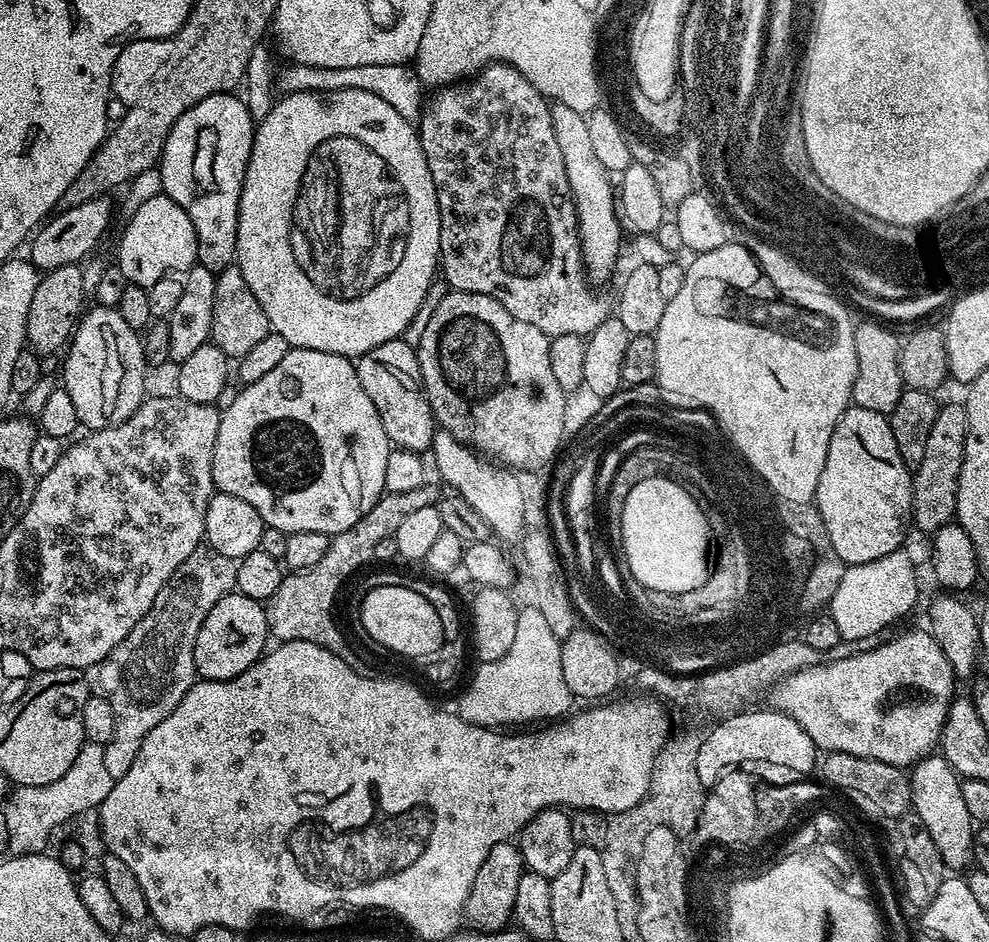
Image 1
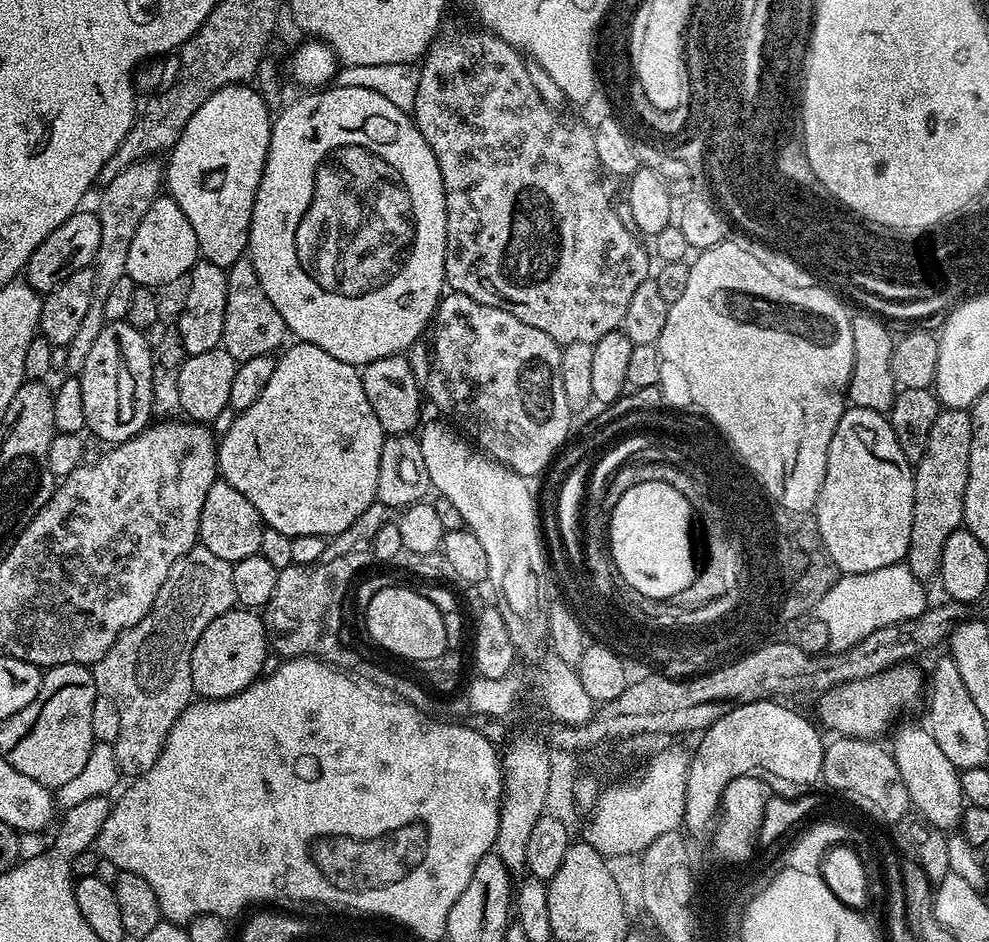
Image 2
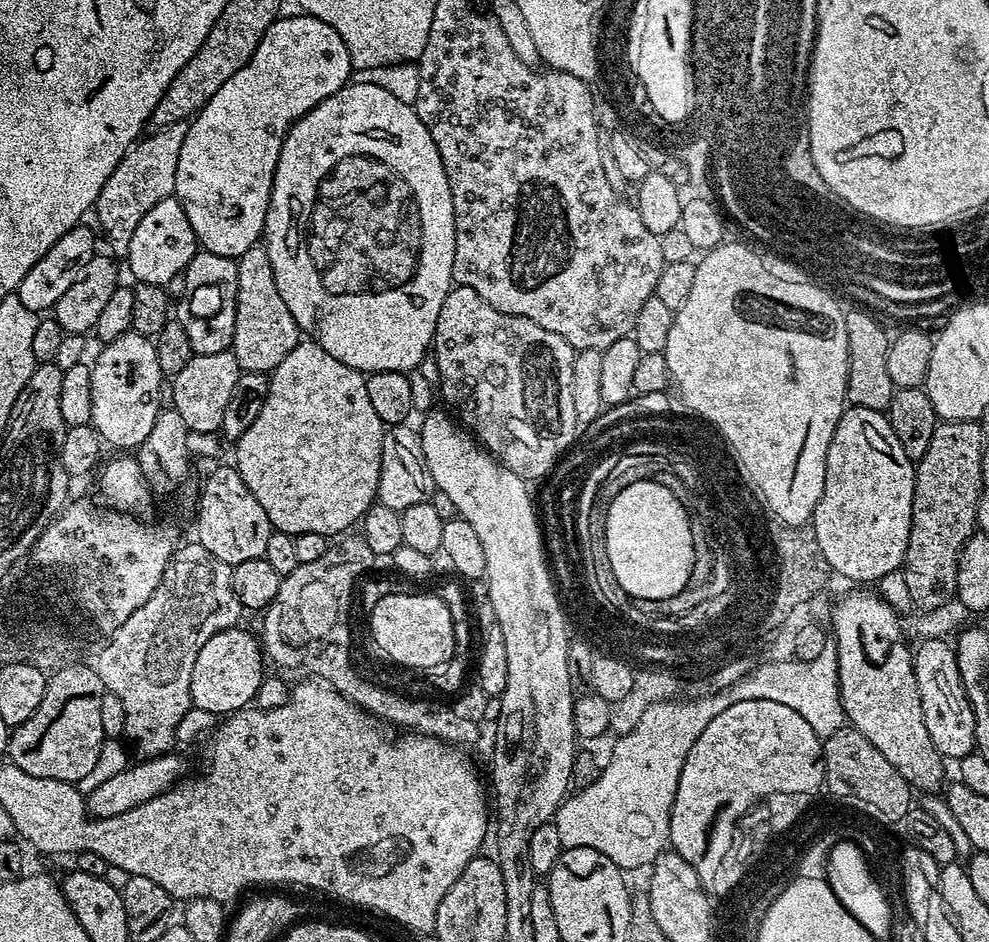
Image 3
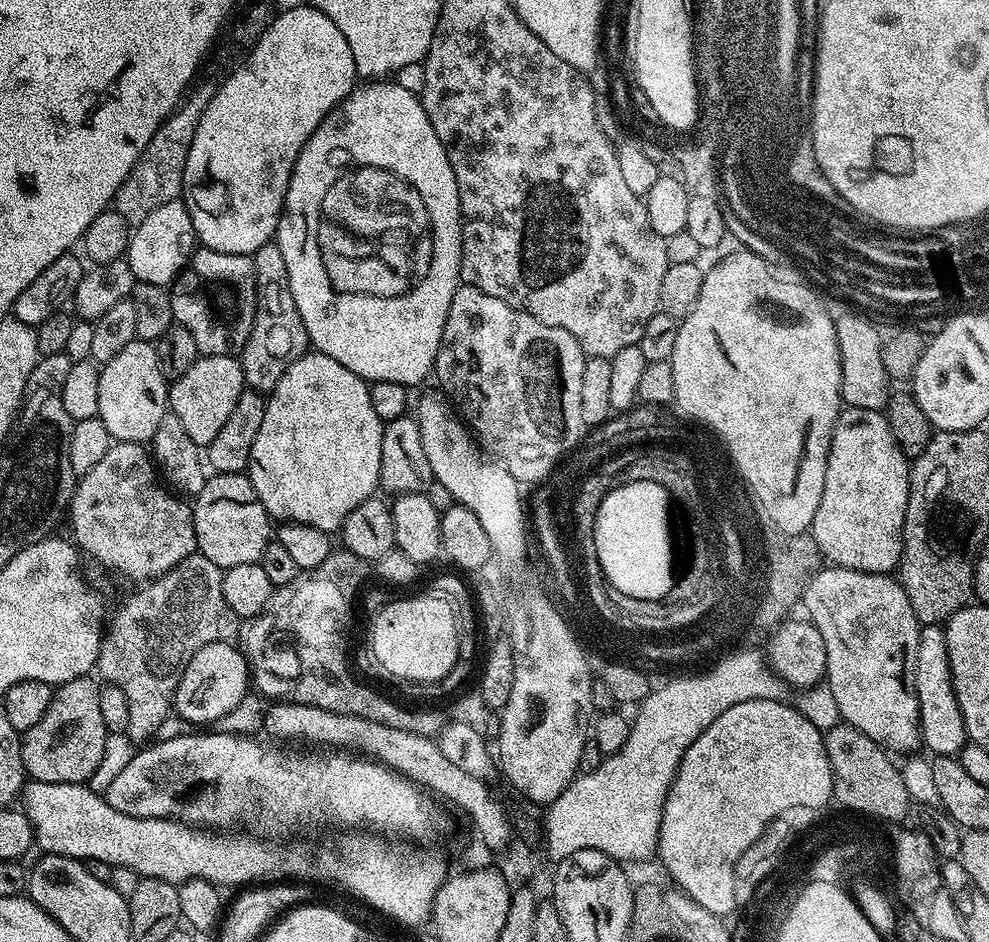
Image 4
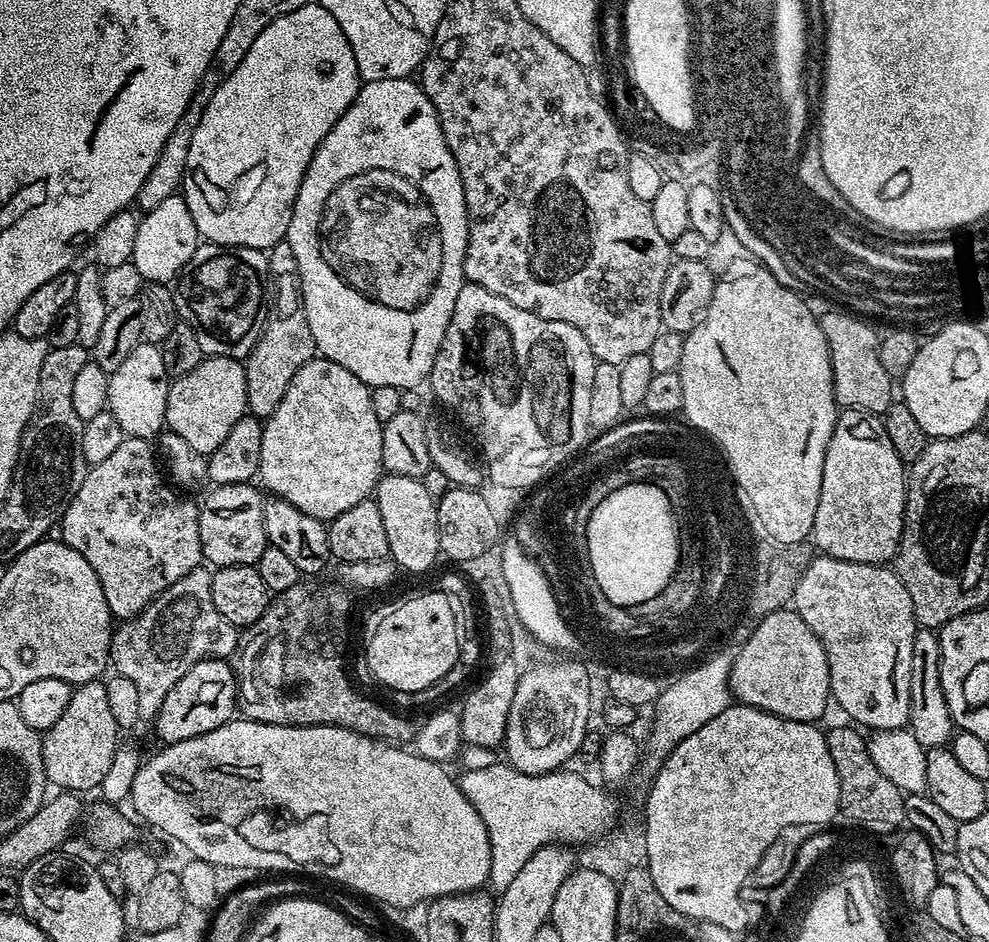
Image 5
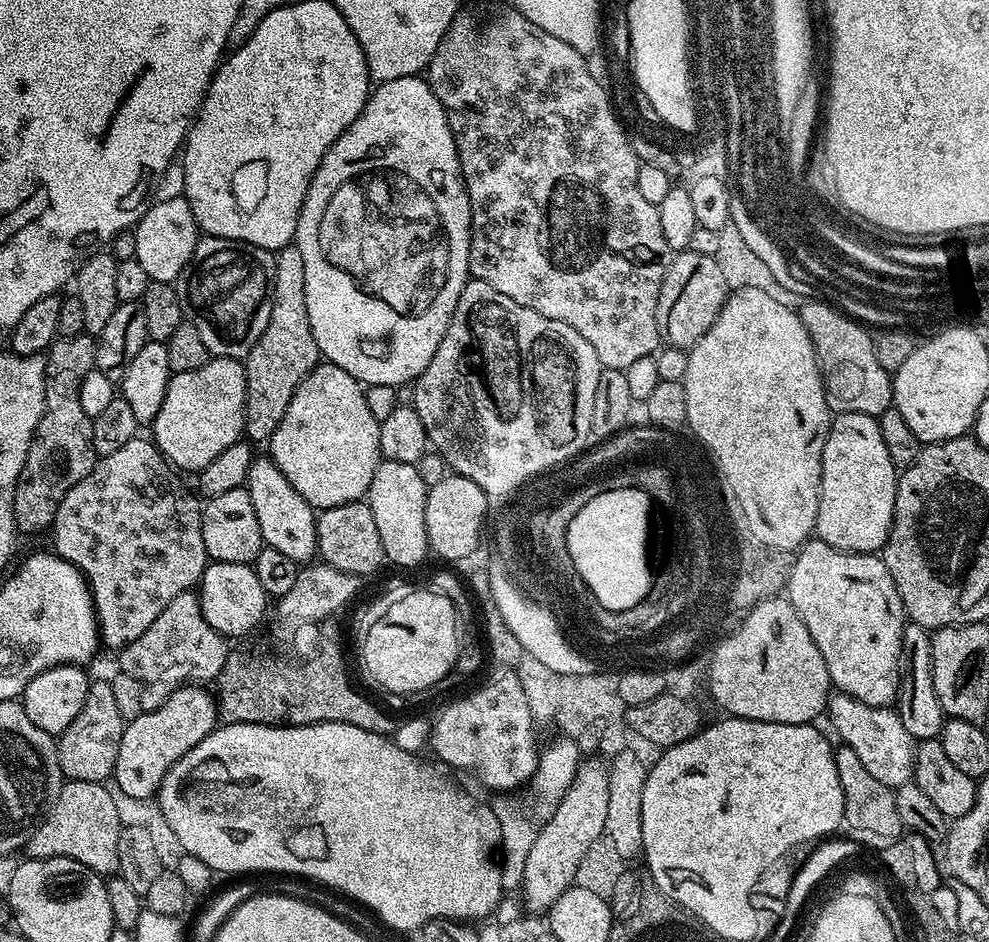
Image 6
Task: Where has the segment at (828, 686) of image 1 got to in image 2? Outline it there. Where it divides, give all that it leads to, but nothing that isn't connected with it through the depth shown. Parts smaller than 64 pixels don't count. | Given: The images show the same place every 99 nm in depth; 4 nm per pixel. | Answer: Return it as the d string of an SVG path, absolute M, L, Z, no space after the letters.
M912 662L896 664L875 676L850 681L824 692L819 697L821 720L819 723L825 729L833 728L833 733L841 736L853 736L863 740L880 738L888 727L891 729L897 723L896 716L902 715L907 708L914 707L919 700L921 703L926 680L922 672L920 676L919 670L914 665L916 664Z

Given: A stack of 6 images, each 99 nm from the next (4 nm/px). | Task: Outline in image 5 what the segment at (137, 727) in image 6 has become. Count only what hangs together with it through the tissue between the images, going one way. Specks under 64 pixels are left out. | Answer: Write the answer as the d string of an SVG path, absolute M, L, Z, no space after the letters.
M224 658L200 660L166 694L166 702L154 718L156 732L164 744L177 744L186 738L194 738L227 724L238 708L238 685L233 665Z

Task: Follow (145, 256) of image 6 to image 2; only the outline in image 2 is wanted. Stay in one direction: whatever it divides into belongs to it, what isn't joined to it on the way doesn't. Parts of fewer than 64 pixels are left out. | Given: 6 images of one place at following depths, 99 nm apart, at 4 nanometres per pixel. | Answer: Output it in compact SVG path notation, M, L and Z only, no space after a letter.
M160 194L146 211L145 217L138 222L133 241L130 242L125 270L127 276L138 286L156 290L159 289L159 284L172 284L179 276L180 279L187 277L188 273L192 271L192 267L196 265L199 256L198 238L194 238L194 226L190 226L190 218L186 218L186 214L182 214L182 206L178 206L178 202L172 199L171 195Z

